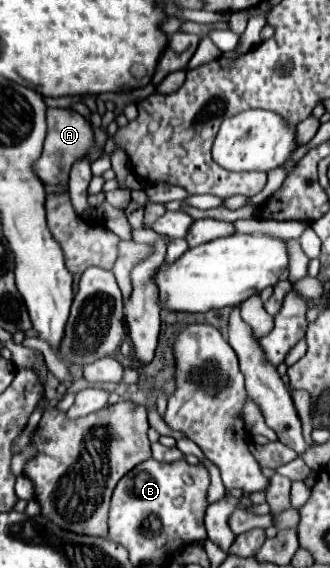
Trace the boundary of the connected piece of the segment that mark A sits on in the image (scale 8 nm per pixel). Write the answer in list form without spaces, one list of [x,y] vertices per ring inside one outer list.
[[[50,108],[48,110],[48,136],[44,142],[44,152],[42,152],[40,160],[34,164],[34,170],[42,178],[44,184],[68,186],[68,176],[70,176],[70,168],[74,162],[78,162],[80,158],[88,158],[90,162],[94,162],[102,156],[102,152],[92,152],[94,146],[96,146],[94,132],[82,114],[78,114],[76,110],[72,112],[72,110],[62,110],[62,108]]]

